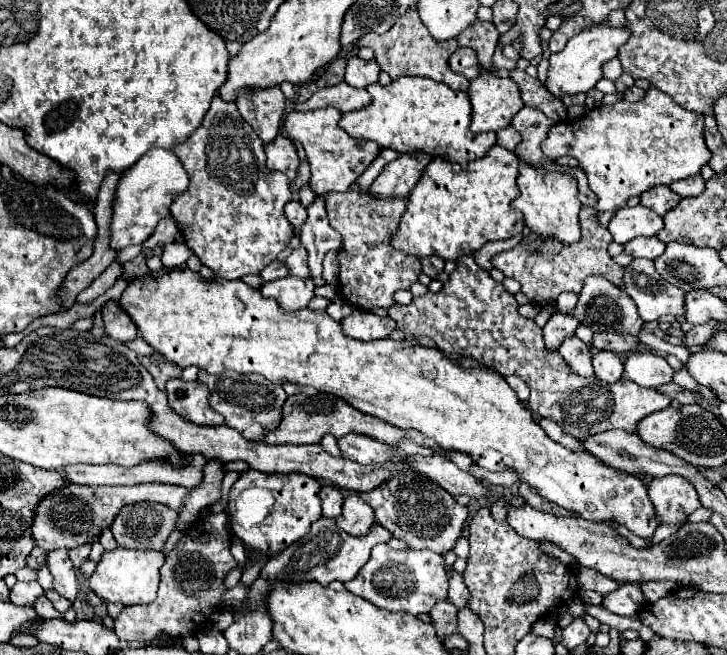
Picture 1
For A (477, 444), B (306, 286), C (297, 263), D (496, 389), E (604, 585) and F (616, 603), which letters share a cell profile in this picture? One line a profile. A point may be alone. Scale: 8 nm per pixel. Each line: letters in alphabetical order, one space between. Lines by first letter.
A D
B
C
E
F

